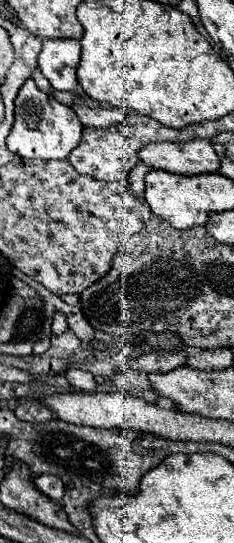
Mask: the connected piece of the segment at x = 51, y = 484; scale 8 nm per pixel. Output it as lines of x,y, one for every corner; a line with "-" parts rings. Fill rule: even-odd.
47,474
45,476
37,476
37,478
33,478
33,484
37,486
39,492
49,496
51,500
61,502
61,498
63,498
63,484
61,484
61,480
57,476
47,476

